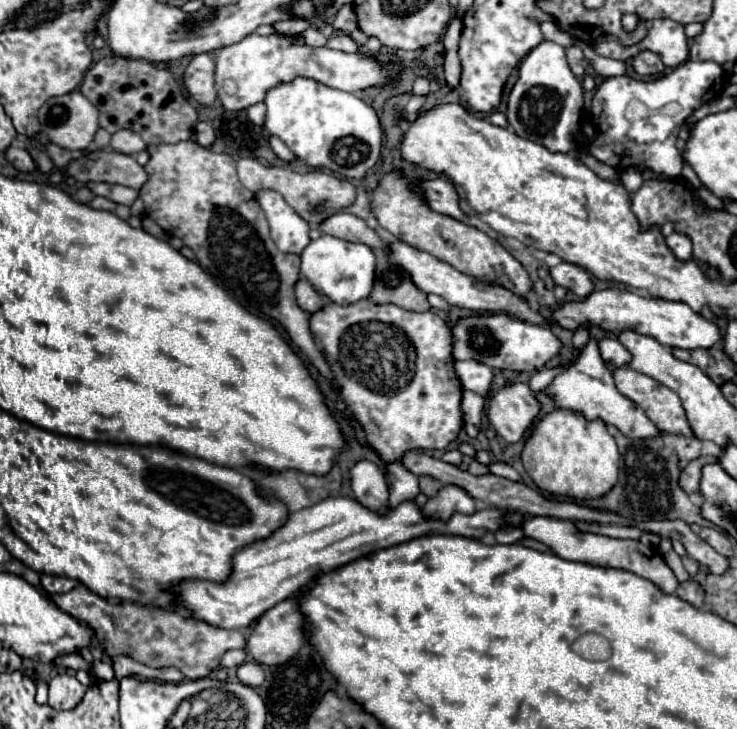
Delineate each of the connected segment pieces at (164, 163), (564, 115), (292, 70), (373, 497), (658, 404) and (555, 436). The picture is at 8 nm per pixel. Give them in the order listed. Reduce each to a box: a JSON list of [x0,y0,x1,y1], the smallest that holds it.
[[140,141,332,379],[506,41,582,153],[216,33,398,111],[352,461,388,511],[614,367,694,437],[522,409,618,501]]

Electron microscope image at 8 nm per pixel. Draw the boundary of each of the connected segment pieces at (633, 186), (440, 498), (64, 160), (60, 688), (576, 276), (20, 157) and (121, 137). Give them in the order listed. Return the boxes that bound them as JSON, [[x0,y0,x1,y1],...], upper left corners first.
[[620,169,642,193],[422,485,476,521],[46,143,88,169],[48,675,86,709],[550,261,594,297],[6,145,34,173],[110,129,146,155]]

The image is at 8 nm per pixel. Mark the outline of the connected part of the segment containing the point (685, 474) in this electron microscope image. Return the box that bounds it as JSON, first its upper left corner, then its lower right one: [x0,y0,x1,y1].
[680,455,720,493]

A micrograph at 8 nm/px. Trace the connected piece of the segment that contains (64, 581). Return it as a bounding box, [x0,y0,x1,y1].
[42,575,78,595]

